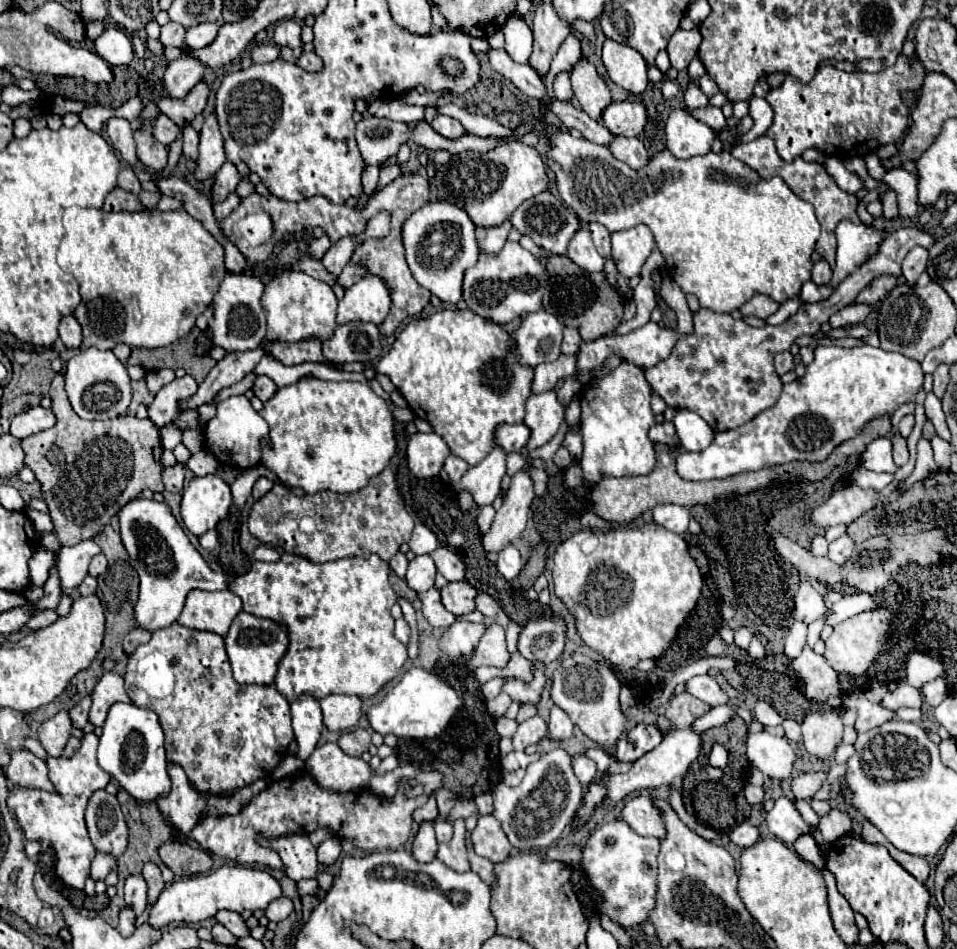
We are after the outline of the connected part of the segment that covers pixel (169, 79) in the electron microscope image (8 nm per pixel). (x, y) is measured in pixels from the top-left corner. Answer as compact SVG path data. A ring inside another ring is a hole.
M183 54L181 58L169 62L163 76L167 96L183 100L183 96L187 96L187 92L203 78L203 70L205 66L189 54Z

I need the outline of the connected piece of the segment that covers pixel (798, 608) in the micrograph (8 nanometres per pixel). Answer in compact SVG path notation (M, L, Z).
M801 578L799 590L795 594L795 608L793 608L793 616L805 624L823 618L825 614L825 602L823 596L813 588L813 584L805 578Z

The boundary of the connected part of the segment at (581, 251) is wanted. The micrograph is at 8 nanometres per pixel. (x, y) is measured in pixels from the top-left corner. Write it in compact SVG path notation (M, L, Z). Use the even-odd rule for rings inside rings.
M587 226L579 228L579 232L575 232L575 236L569 242L567 256L579 268L583 268L587 272L601 272L605 268L605 258L597 254L593 240L591 240L591 232L587 230Z

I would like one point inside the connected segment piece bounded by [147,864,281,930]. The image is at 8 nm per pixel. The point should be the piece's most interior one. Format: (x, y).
(234, 887)

